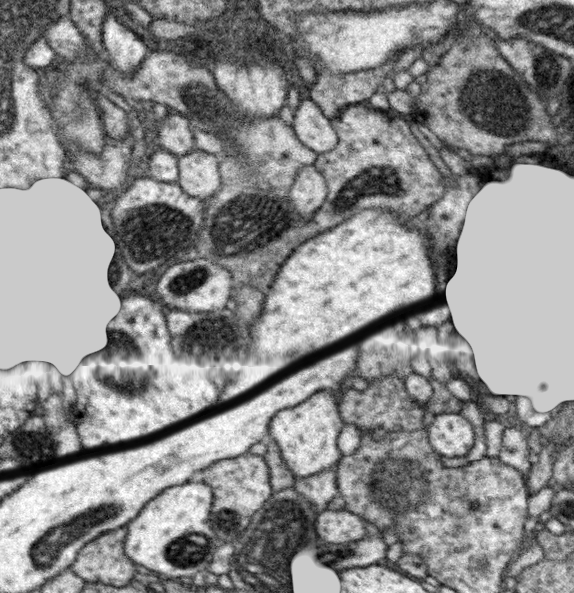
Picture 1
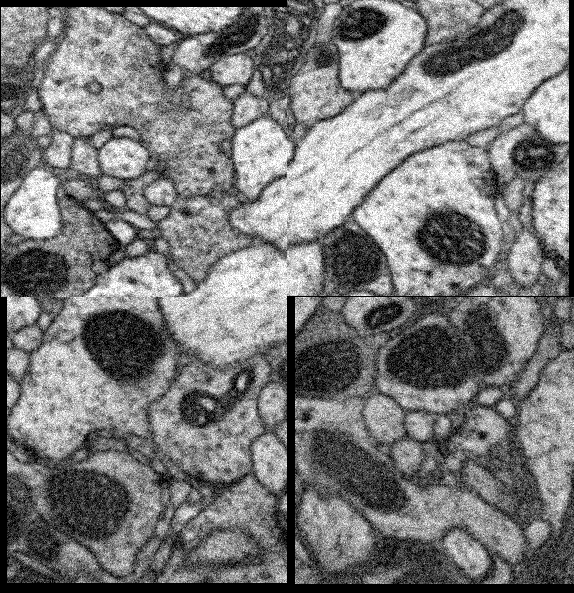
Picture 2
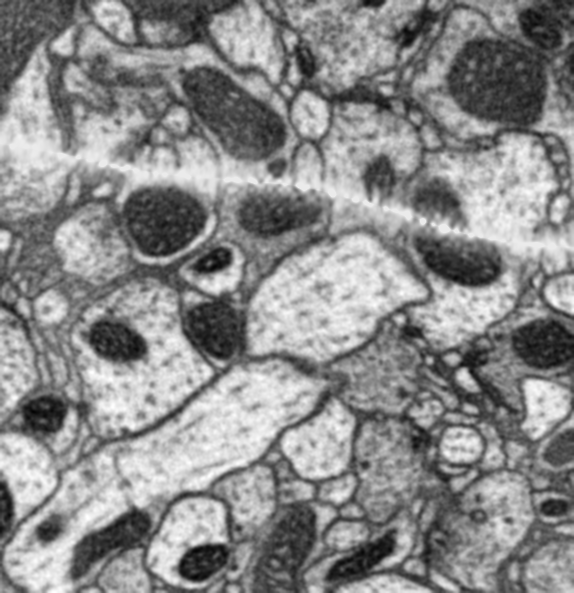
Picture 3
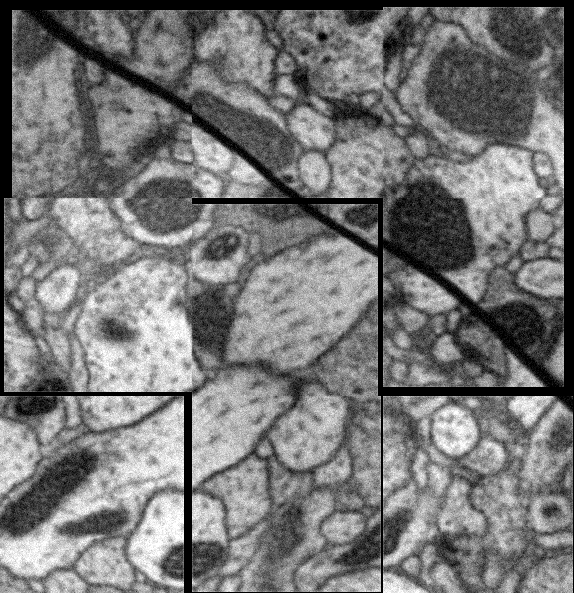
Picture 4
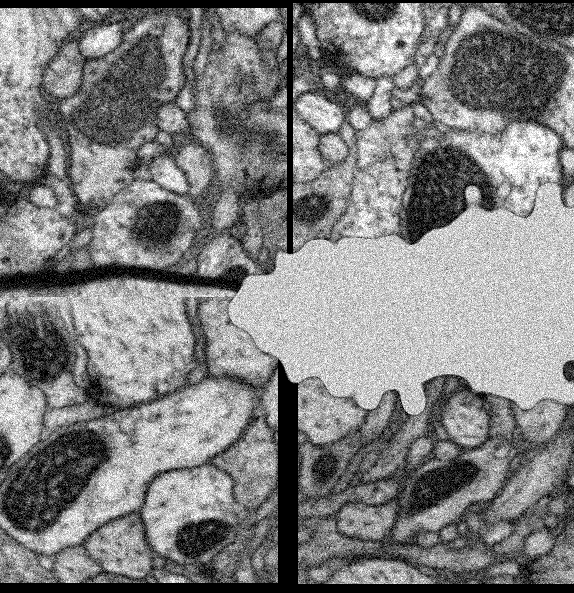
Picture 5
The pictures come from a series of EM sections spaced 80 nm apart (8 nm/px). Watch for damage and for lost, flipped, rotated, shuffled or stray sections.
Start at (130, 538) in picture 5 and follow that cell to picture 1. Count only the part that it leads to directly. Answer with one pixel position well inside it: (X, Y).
(105, 561)

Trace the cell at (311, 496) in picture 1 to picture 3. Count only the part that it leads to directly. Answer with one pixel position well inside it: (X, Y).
(339, 490)

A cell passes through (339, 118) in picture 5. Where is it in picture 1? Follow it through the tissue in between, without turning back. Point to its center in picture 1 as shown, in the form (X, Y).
(311, 125)

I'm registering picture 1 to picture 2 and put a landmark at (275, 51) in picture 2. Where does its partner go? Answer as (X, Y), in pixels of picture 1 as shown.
(292, 540)

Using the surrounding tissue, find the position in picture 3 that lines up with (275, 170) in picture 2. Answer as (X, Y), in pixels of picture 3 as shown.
(306, 430)

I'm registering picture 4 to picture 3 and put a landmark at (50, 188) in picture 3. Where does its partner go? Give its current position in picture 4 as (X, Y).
(55, 182)

